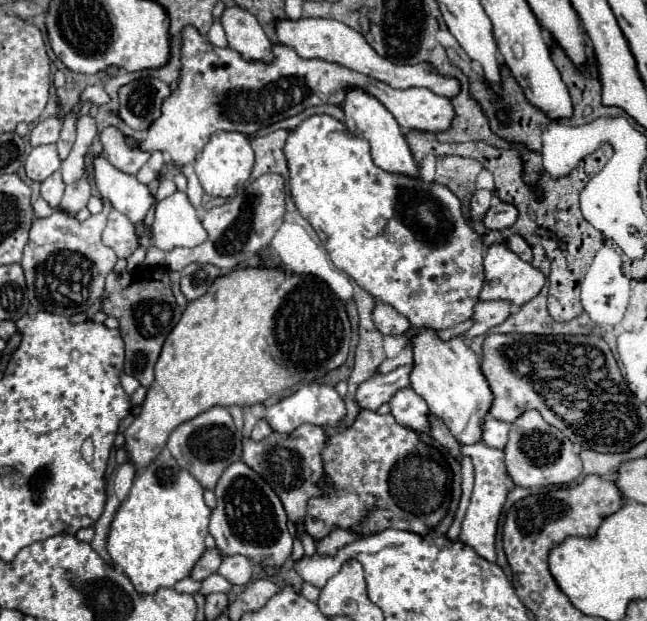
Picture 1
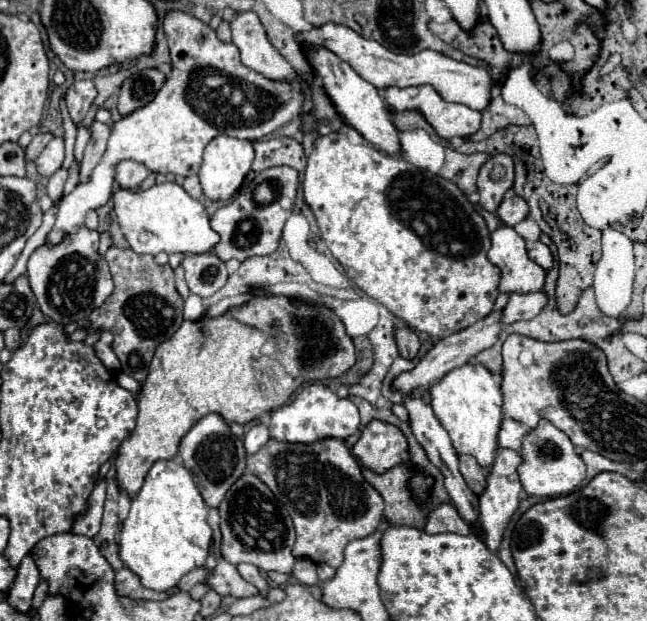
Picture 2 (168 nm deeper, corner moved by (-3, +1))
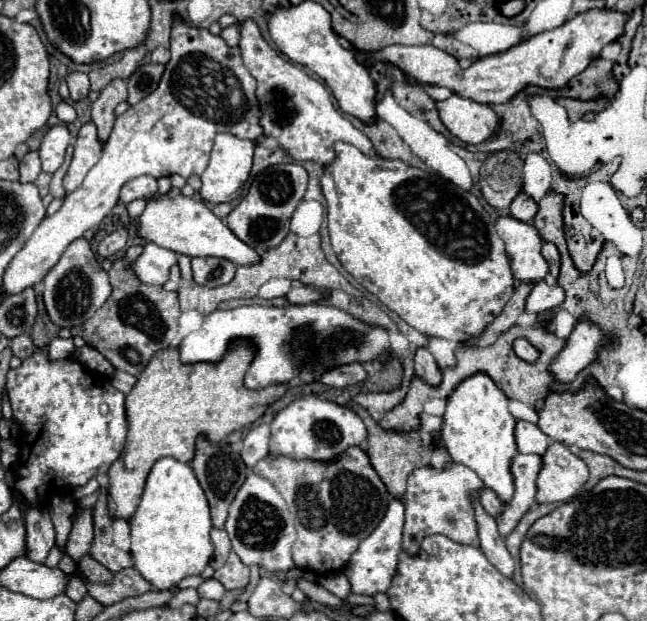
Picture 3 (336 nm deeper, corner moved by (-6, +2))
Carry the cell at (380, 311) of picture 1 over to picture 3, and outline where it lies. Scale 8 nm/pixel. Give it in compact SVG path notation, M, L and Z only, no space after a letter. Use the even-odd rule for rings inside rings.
M418 349L416 351L416 357L414 357L414 363L416 363L416 375L424 381L424 383L428 383L428 385L432 385L432 387L436 387L436 385L440 385L440 381L442 381L442 371L440 371L440 367L438 367L438 363L434 361L434 357L432 357L432 353L428 351L428 349Z

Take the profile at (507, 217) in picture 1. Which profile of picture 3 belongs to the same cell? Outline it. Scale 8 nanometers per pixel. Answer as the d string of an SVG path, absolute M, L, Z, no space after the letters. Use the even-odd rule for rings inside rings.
M520 193L512 205L510 205L510 215L520 219L520 221L532 221L534 215L536 215L536 209L538 209L538 203L532 201L532 197L528 197L526 193Z

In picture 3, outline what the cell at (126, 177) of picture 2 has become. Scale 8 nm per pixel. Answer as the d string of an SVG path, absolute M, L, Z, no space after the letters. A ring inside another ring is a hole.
M142 175L142 177L136 177L136 179L128 181L120 191L120 201L124 205L128 205L134 199L150 201L154 197L158 197L158 185L156 185L156 179L148 177L148 175Z

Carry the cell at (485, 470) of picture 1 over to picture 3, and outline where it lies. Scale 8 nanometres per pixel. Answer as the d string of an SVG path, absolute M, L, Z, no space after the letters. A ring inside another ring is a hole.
M516 453L512 459L512 475L514 475L514 497L506 505L504 513L496 519L498 531L502 537L506 537L518 521L524 517L524 513L530 509L530 505L536 501L536 477L542 469L542 457L540 455L522 455Z

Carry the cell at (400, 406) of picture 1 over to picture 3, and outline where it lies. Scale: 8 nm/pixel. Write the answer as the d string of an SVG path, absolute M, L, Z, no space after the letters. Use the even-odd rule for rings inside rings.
M476 501L476 523L480 531L480 549L488 557L488 561L506 577L514 575L514 561L506 549L506 541L500 537L496 521L482 509L482 505Z

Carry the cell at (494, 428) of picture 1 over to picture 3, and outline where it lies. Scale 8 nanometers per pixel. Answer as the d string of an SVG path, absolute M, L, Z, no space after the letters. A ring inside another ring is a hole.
M518 421L516 423L516 445L520 453L544 455L550 445L550 437L544 435L538 425L528 423L528 421Z

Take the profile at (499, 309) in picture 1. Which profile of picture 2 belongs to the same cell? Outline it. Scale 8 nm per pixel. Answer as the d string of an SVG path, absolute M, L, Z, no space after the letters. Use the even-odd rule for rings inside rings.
M543 292L511 294L507 306L503 308L501 322L511 324L511 322L517 322L517 320L531 320L541 312L545 302L547 302L547 298L545 298Z

